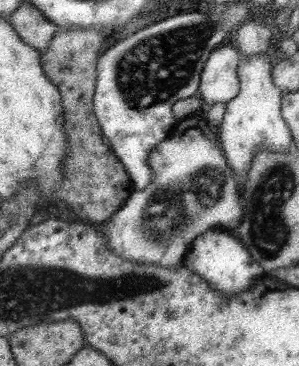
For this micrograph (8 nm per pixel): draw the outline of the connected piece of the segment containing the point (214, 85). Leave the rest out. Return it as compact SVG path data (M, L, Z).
M227 43L221 44L209 54L197 88L208 106L226 103L238 94L238 57L238 51Z

